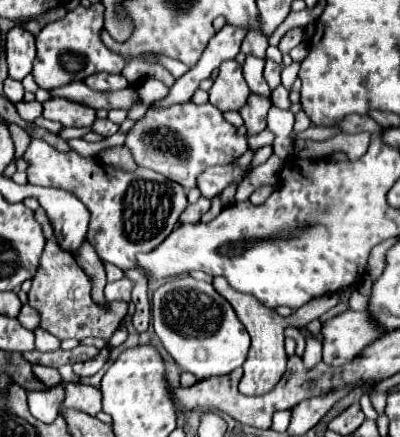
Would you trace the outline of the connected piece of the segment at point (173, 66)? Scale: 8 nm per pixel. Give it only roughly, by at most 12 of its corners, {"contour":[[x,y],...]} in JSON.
{"contour":[[156,55],[158,61],[174,75],[182,77],[190,67],[170,57]]}

